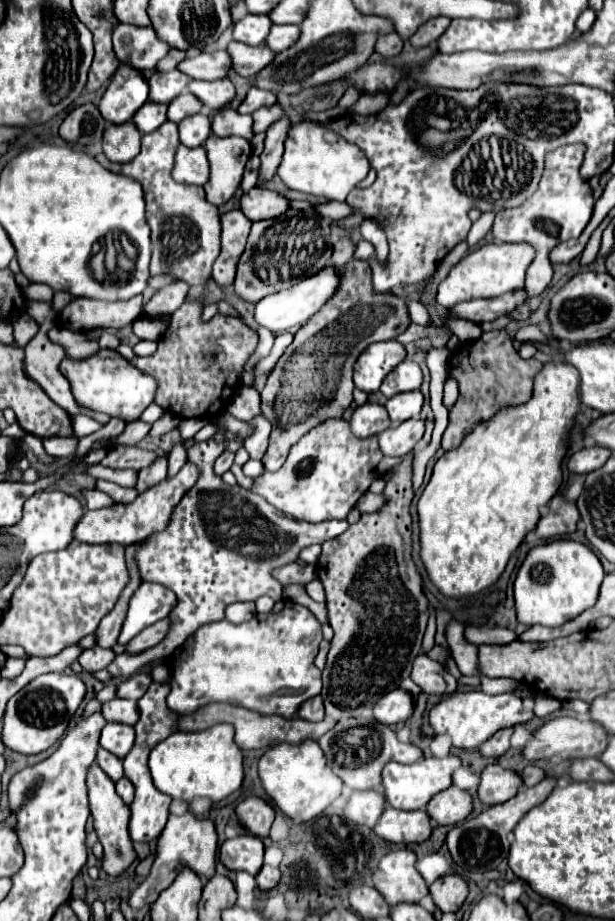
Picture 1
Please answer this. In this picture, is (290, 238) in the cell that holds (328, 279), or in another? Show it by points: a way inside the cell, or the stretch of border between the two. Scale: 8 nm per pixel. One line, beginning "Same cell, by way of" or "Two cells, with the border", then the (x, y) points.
Two cells, with the border (284, 290), (290, 287), (290, 285), (295, 285), (298, 281), (306, 279), (306, 277), (314, 276), (326, 265), (331, 264)

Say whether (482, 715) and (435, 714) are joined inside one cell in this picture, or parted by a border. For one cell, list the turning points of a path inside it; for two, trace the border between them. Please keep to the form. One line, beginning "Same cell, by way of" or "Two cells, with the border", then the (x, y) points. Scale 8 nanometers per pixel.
Same cell, by way of (481, 711), (459, 731), (447, 714)

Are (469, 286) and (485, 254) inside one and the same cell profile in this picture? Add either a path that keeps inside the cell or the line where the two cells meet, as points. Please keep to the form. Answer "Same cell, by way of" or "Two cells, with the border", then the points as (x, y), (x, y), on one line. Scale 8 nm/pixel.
Same cell, by way of (479, 272)

